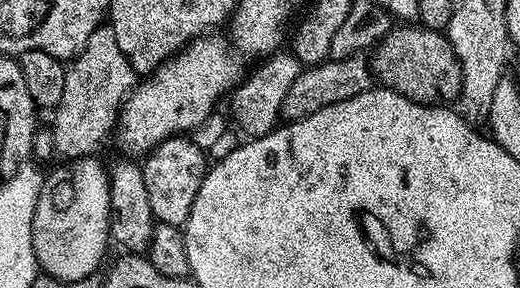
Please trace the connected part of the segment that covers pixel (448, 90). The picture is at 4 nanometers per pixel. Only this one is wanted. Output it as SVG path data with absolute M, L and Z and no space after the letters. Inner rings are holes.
M402 27L391 28L385 33L369 54L370 71L375 82L393 89L400 97L412 99L417 105L457 102L462 72L454 53L406 53L406 33L398 28Z

